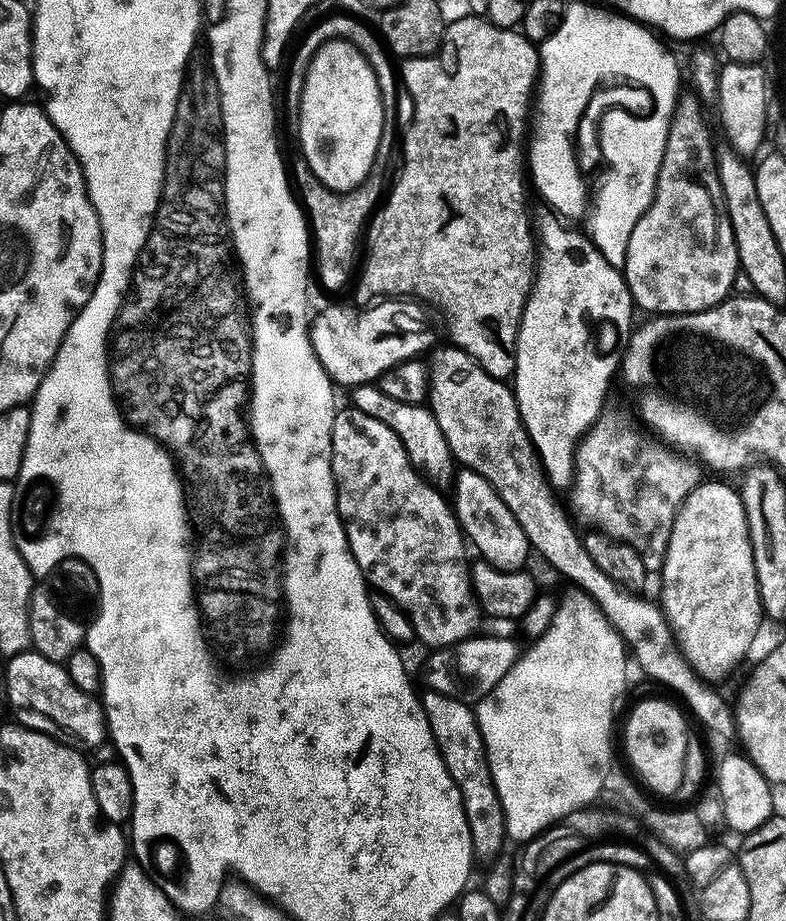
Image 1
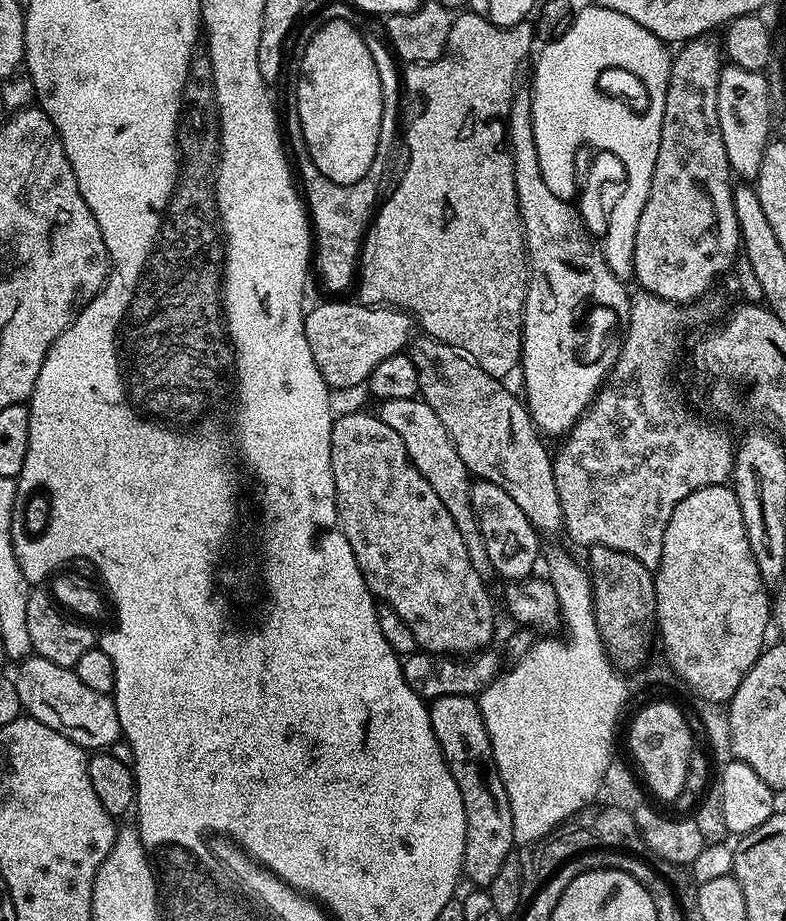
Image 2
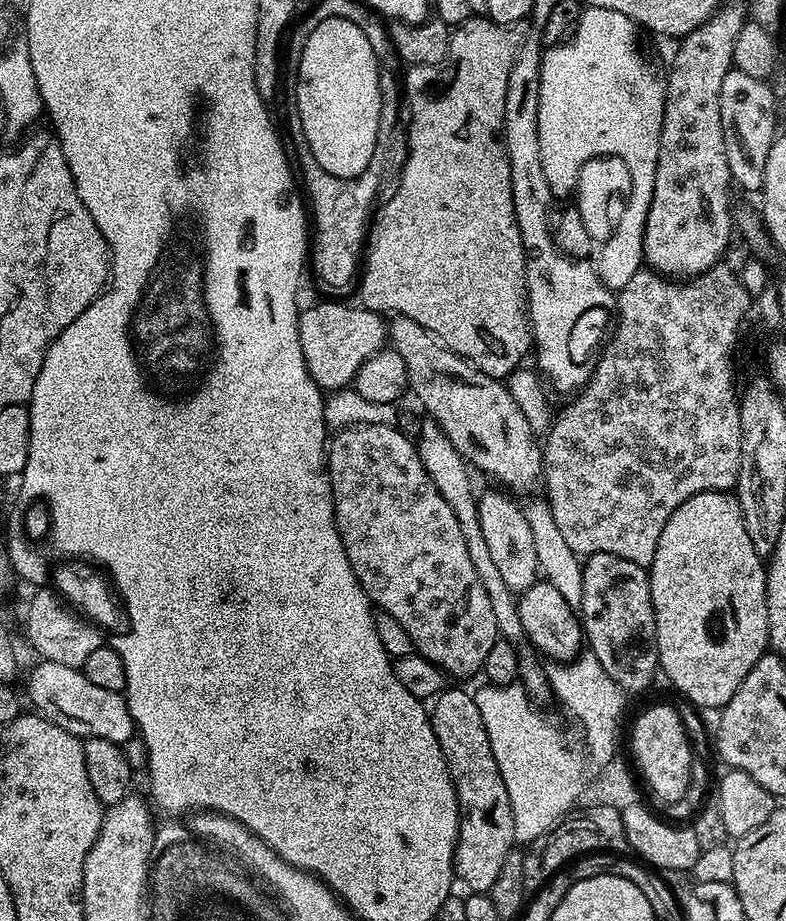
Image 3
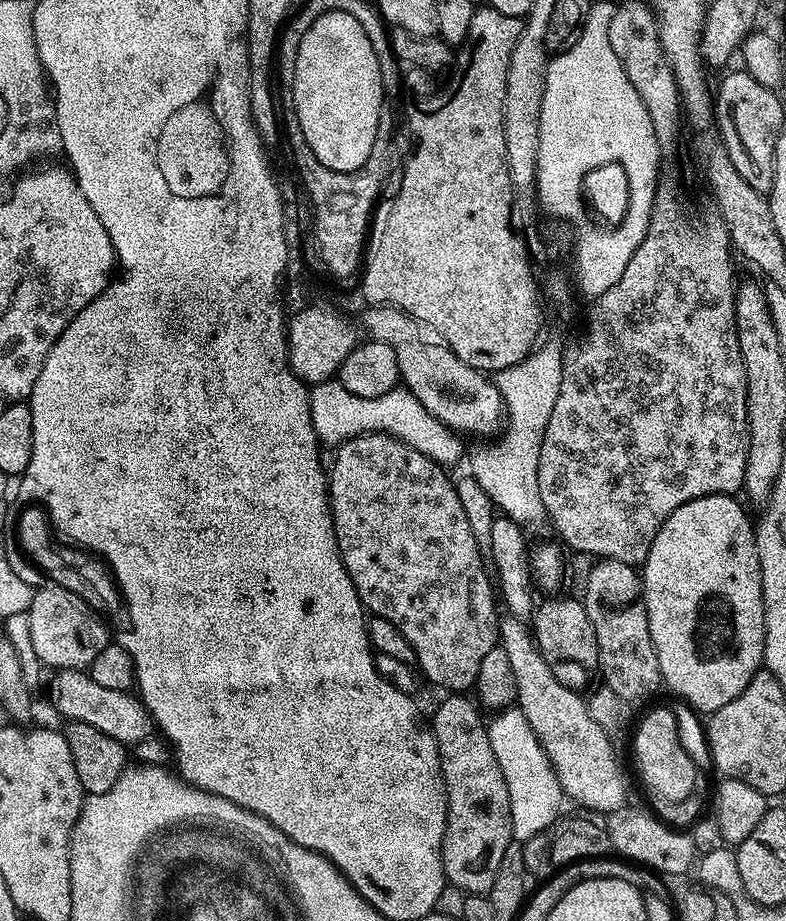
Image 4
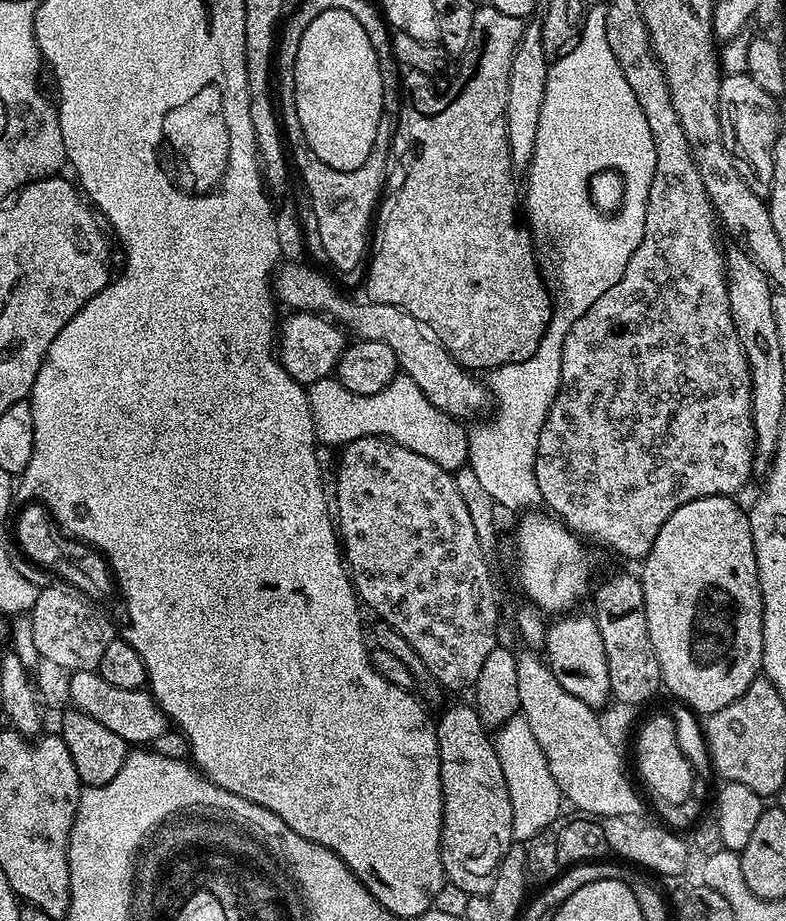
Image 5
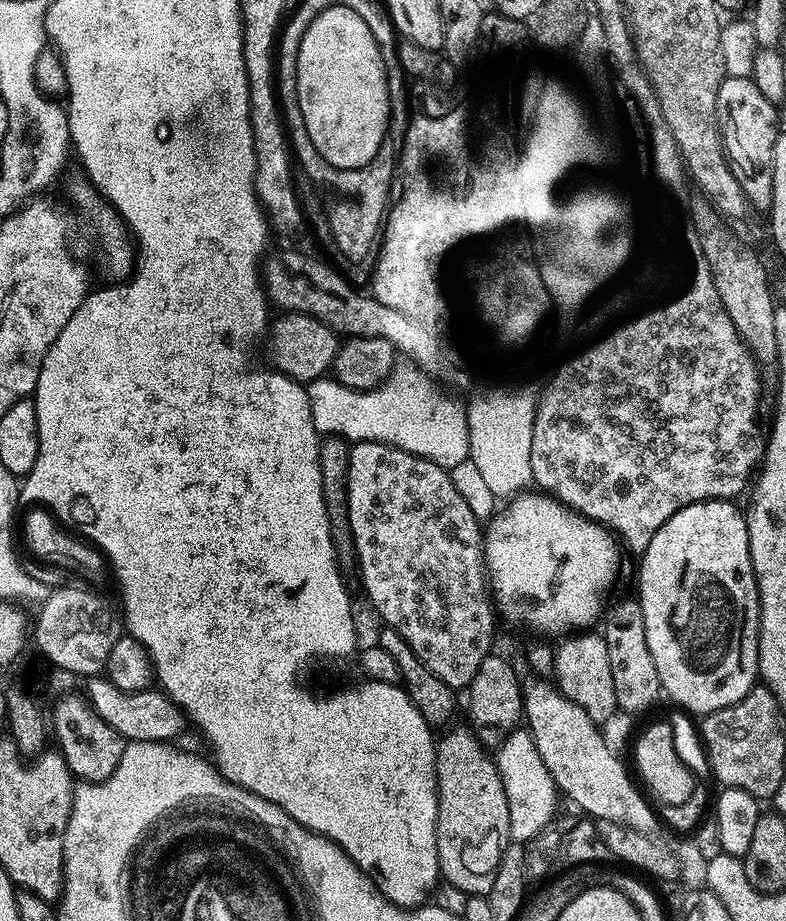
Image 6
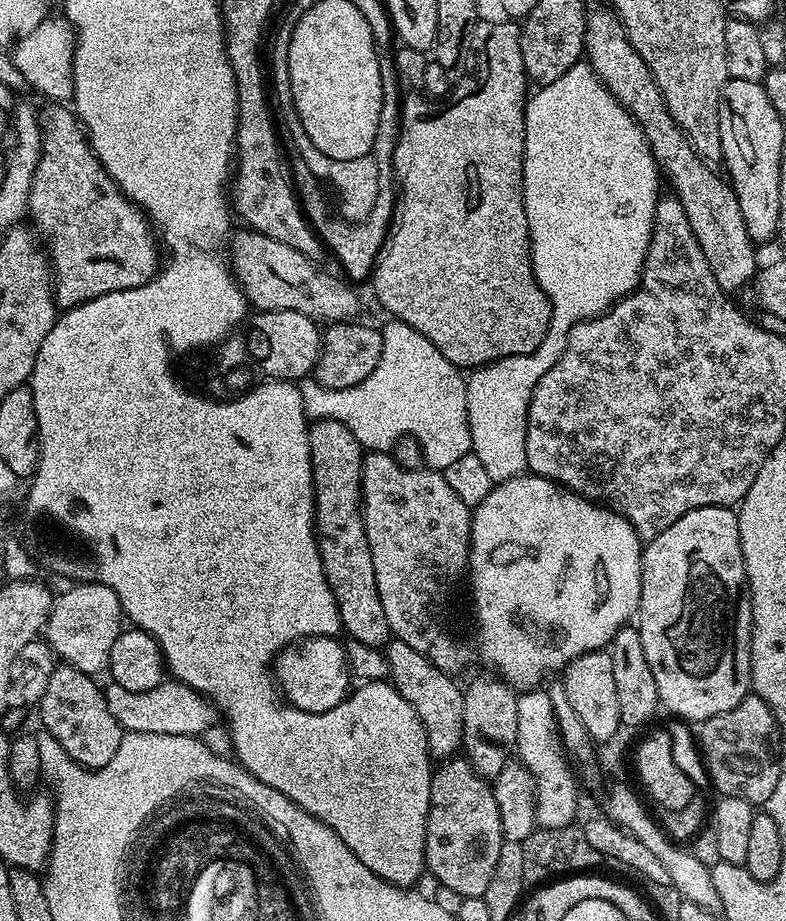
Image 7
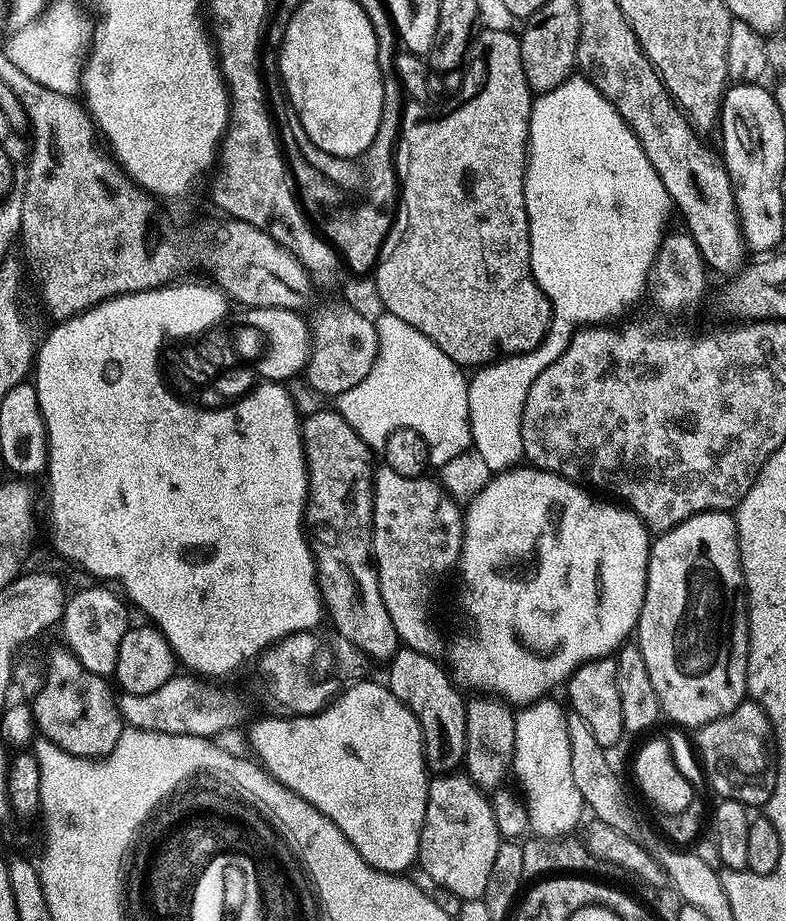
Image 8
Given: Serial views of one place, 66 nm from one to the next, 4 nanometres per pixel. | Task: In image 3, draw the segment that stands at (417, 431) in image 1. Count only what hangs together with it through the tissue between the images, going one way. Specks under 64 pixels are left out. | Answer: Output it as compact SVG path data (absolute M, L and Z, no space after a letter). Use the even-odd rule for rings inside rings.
M424 418L421 422L420 437L417 435L414 443L426 474L430 474L430 482L438 486L438 494L446 498L450 510L454 510L454 518L458 518L458 526L462 526L462 538L466 538L466 551L470 554L470 562L474 562L474 571L478 573L482 587L485 588L486 594L490 594L490 606L494 610L494 622L498 622L500 636L512 644L519 645L525 639L525 634L522 630L522 618L518 618L518 596L506 586L483 538L482 526L479 524L478 496L476 492L472 493L473 473L469 465L454 446L454 442L446 438L444 431L431 418Z

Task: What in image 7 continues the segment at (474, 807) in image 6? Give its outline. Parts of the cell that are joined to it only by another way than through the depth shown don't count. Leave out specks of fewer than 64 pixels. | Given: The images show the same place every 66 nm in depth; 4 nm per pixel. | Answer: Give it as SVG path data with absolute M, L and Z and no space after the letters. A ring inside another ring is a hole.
M467 758L443 761L433 771L430 782L424 862L430 876L432 872L431 879L442 886L450 886L450 890L458 890L460 896L484 897L504 841L492 784L476 773Z

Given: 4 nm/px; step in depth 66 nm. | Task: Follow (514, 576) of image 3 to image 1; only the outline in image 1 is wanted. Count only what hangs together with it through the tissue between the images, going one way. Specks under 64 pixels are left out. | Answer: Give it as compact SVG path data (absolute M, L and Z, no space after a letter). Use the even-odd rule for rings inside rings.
M461 467L455 473L455 488L456 521L460 523L460 530L464 533L467 543L473 549L476 547L481 554L479 557L496 569L502 569L503 572L521 571L531 555L531 544L522 526L518 525L518 520L502 500L500 492L486 478L482 478L482 474L471 472L466 467Z

